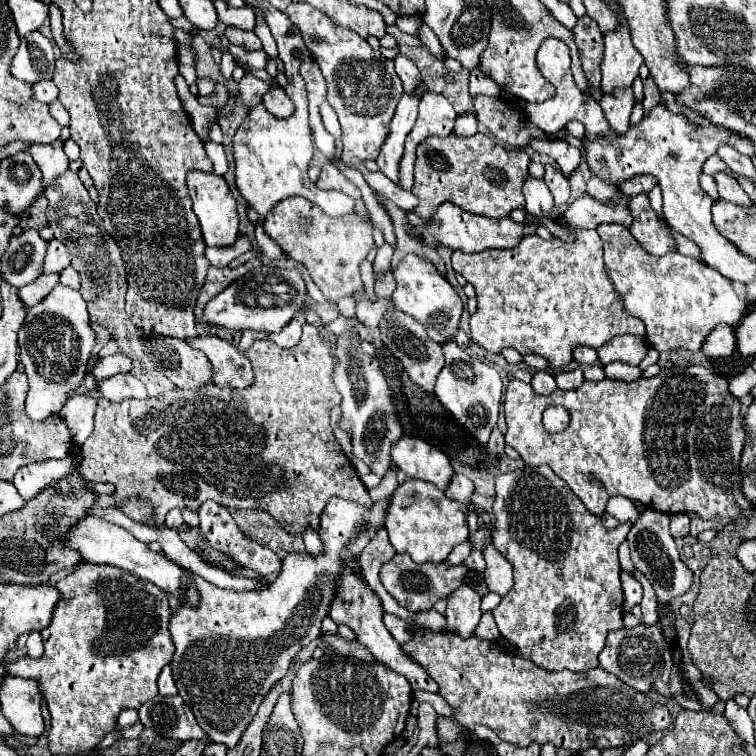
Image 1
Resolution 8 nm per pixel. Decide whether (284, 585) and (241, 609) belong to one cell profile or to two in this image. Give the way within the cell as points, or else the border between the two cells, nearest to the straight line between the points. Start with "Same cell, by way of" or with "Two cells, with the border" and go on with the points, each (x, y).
Same cell, by way of (259, 603), (246, 603)

